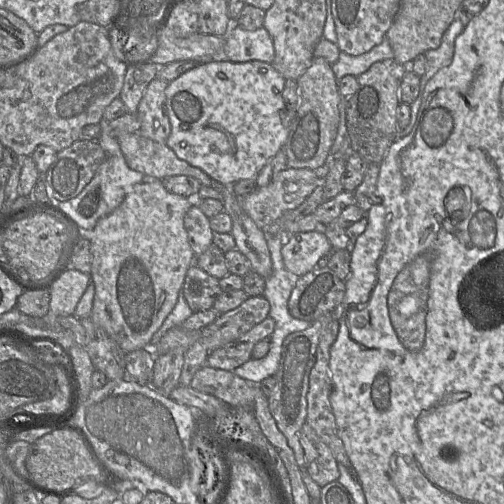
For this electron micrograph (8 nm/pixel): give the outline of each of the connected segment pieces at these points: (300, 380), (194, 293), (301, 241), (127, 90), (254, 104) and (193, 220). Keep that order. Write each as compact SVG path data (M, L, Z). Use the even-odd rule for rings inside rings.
M327 313L314 321L309 328L291 333L285 338L282 344L279 369L274 375L277 383L268 398L270 413L276 421L277 427L286 437L289 447L294 452L296 463L300 468L305 468L305 454L299 441L299 431L306 422L307 417L307 394L310 374L316 362L316 351L320 337L334 318L335 313Z
M195 263L187 271L182 290L193 312L213 309L215 300L223 292L219 279L211 276Z
M314 230L286 236L281 252L289 273L301 277L316 268L320 258L332 252L332 246L323 231Z
M151 61L128 64L124 84L119 95L127 109L127 113L137 114L139 102L148 84L158 73L156 64Z
M211 61L198 64L171 81L166 90L167 111L171 133L167 146L177 157L204 171L213 180L226 186L257 178L262 168L286 142L291 120L282 93L286 79L272 66L262 61Z
M192 205L184 217L184 227L195 257L204 253L213 244L213 231L208 218L197 205Z

